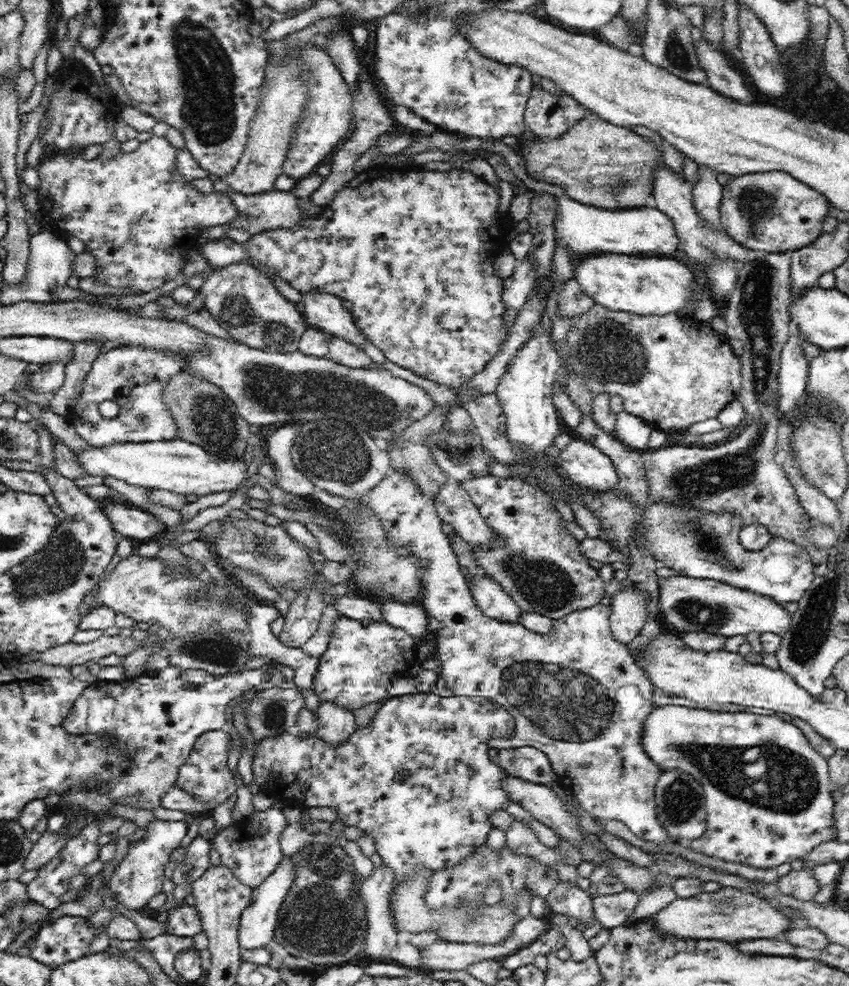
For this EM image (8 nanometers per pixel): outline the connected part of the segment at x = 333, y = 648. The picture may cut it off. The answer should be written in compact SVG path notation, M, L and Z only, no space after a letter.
M341 615L333 628L327 651L319 658L316 694L320 699L333 700L352 710L372 701L388 700L391 697L388 688L407 676L407 671L418 662L417 645L417 640L400 627L388 623L364 626L359 620Z

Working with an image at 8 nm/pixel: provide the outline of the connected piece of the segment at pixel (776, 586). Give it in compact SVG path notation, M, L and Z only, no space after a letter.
M650 506L645 512L643 524L647 525L647 536L650 539L648 549L660 564L670 560L669 566L683 572L684 575L696 579L714 579L720 582L731 584L738 588L747 588L758 594L772 597L779 603L796 602L810 588L815 579L815 562L802 548L796 547L782 539L774 539L763 550L746 551L740 544L738 533L741 530L740 520L728 518L728 515L697 514L694 510L675 510L672 507Z

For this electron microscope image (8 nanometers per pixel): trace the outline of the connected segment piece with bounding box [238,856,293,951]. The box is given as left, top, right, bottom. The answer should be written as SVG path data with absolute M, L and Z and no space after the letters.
M285 856L279 867L266 880L266 883L254 889L252 902L242 913L239 924L238 941L241 951L266 949L270 944L270 940L275 938L277 916L290 881L293 880L292 869L290 868L292 868L292 865L290 865L289 857Z

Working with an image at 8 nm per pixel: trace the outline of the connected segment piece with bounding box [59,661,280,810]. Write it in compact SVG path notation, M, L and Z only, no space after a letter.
M267 661L258 668L222 676L213 676L200 669L188 669L182 674L182 682L178 678L168 686L162 682L162 678L148 678L144 672L120 682L97 680L76 699L59 728L71 735L118 732L121 740L128 741L128 745L132 745L132 749L140 754L135 770L106 794L120 800L124 796L140 793L140 807L152 810L160 805L160 795L177 783L177 773L189 760L199 736L228 727L228 702L269 681L274 676L274 670L280 668L279 664Z

